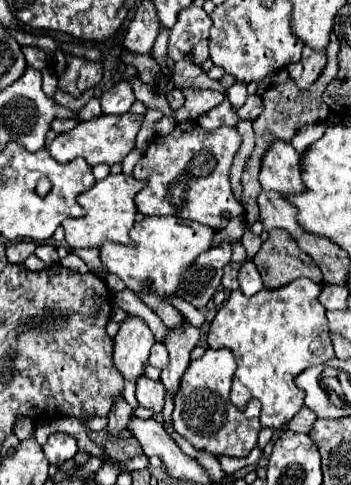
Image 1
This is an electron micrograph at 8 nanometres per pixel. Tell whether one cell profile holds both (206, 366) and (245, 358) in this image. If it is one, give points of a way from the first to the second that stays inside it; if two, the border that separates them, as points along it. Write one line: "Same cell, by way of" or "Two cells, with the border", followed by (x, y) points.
Two cells, with the border (210, 348), (229, 348), (232, 351), (233, 357), (235, 358), (237, 368), (232, 378), (231, 392), (229, 395), (230, 400), (232, 402)

